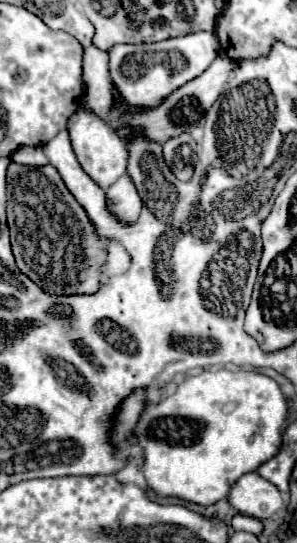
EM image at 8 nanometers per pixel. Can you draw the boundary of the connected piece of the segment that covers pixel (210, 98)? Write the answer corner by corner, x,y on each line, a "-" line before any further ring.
89,46
89,48
85,48
85,56
83,56
85,106
89,110
93,110
109,126
113,126
115,132
123,140
127,140
131,134
141,134
147,140
155,140
157,144
165,144
169,138
179,136
183,132
189,132
195,126
205,124
205,114
213,106
213,102
221,96
223,84
227,82
229,72
235,66
237,64
233,60
229,60
227,56
217,56
201,76
183,84
183,88
177,88
171,96
167,96
163,100
163,104
159,104
159,108
131,108
127,102
123,102
123,98
119,96
119,92
109,76
109,54
95,48
95,46

